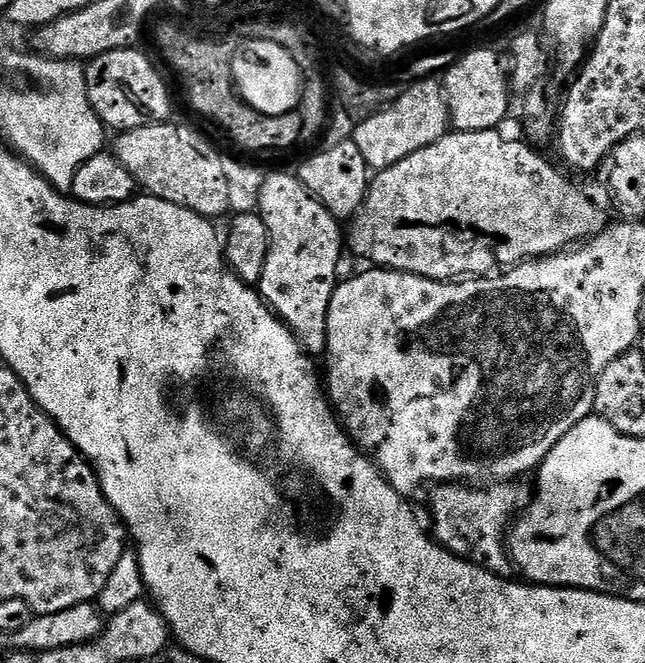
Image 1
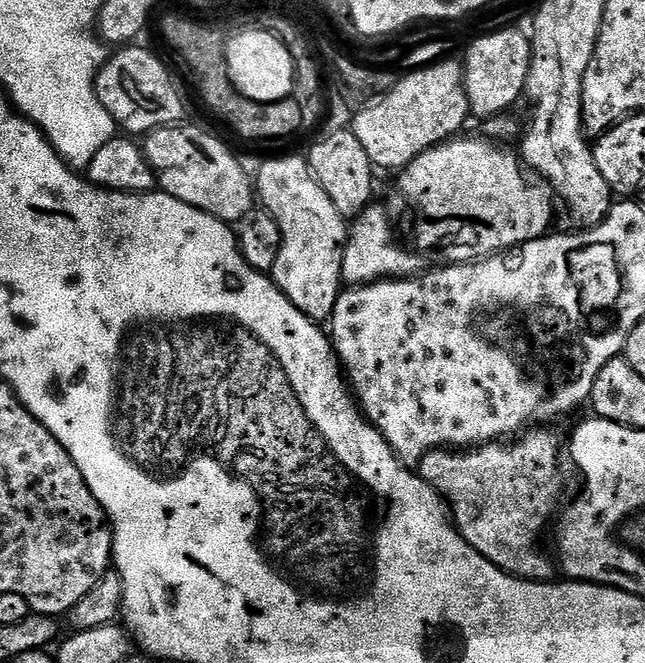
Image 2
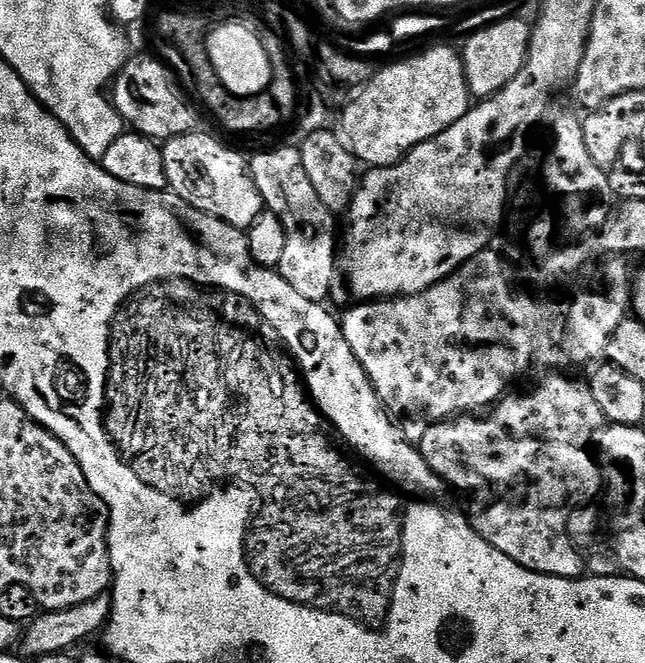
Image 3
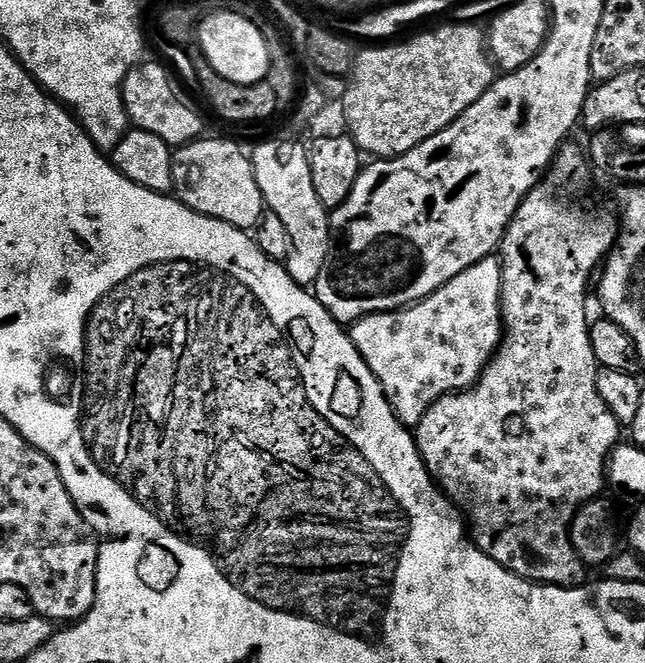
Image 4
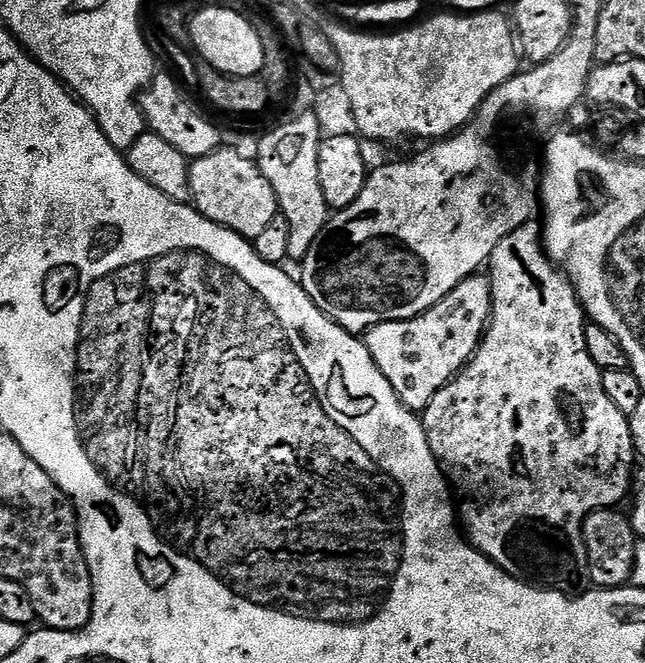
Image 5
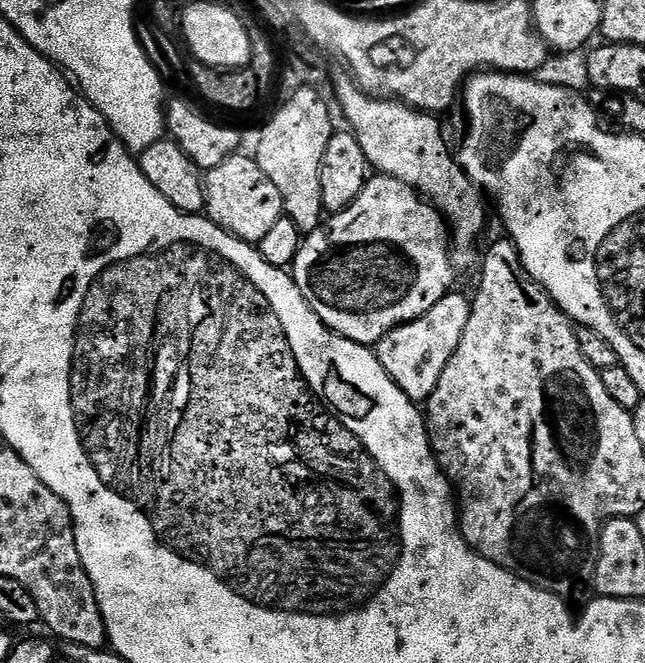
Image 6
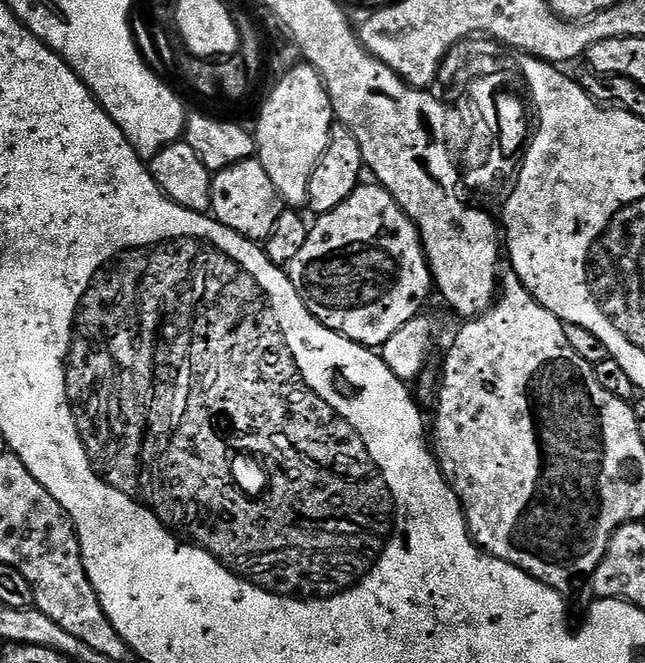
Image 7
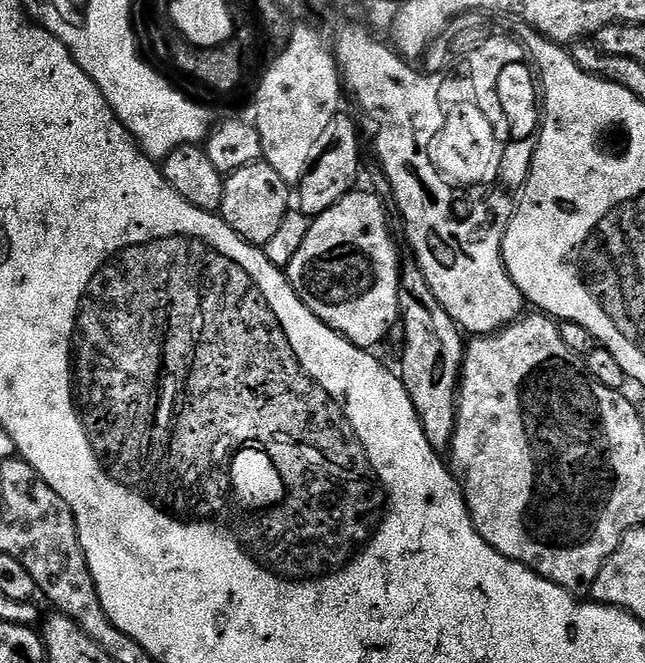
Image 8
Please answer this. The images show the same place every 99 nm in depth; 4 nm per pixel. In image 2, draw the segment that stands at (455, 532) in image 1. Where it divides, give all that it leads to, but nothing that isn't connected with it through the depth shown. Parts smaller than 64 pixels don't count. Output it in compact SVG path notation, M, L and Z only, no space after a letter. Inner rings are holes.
M544 426L525 431L519 439L512 442L517 444L493 442L481 444L471 450L433 450L427 452L418 465L420 479L440 493L440 499L444 501L461 538L474 546L478 554L494 562L494 566L510 576L520 577L521 580L548 582L553 579L553 561L548 561L540 549L540 531L547 526L552 515L557 515L556 503L560 500L560 476L556 473L560 440L548 431L552 430Z

